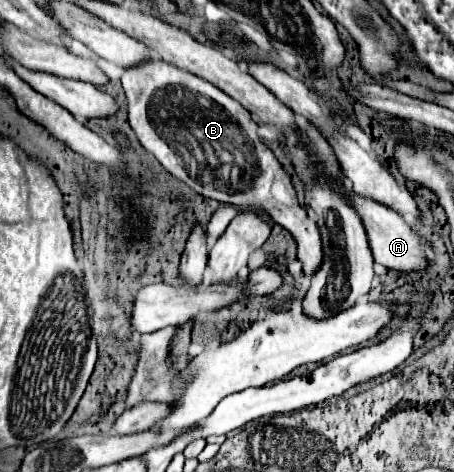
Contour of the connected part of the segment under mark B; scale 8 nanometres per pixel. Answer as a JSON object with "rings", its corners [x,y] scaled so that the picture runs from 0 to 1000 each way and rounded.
{"rings":[[[359,127],[275,148],[267,178],[284,208],[289,271],[311,309],[333,322],[377,373],[452,419],[535,445],[588,449],[606,475],[637,487],[650,504],[667,576],[685,581],[703,568],[711,530],[698,475],[681,458],[681,445],[659,432],[641,373],[570,292],[566,258],[526,216],[465,174],[421,161]]]}

